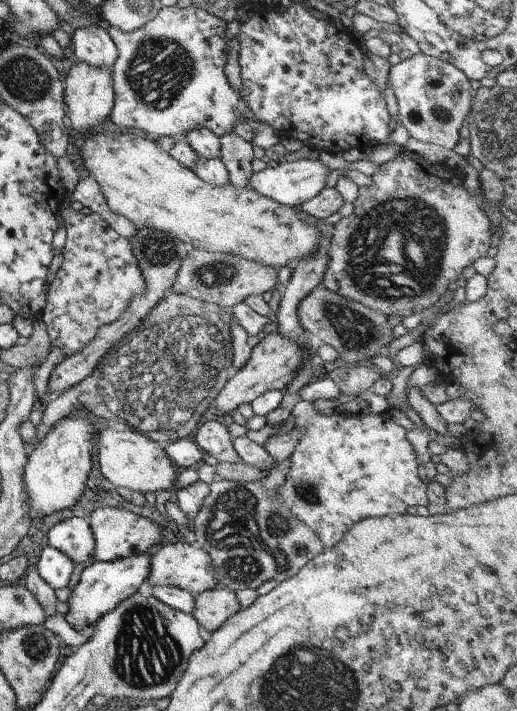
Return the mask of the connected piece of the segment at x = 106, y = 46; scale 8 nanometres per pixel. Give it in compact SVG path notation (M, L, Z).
M102 22L75 28L69 40L77 60L111 72L117 51Z

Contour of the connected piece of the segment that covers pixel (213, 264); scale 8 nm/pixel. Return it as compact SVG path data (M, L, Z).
M191 248L187 256L181 260L181 266L169 292L185 294L189 298L211 302L219 308L229 310L234 304L245 300L247 296L257 296L266 290L273 291L275 286L277 286L277 271L273 266L247 260L238 254L210 253Z

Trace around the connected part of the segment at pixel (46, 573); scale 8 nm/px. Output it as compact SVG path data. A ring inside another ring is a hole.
M45 545L40 553L39 560L36 560L35 569L37 574L53 589L65 588L69 584L73 562L61 554L59 550Z

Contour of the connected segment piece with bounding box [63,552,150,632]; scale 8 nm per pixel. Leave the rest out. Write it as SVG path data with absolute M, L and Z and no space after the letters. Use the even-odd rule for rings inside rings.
M147 552L129 558L115 559L111 562L93 561L90 565L86 565L80 573L79 581L65 602L68 609L63 614L63 618L69 627L76 632L80 632L83 628L91 628L92 624L97 622L101 616L131 596L139 588L139 584L147 578L149 556L150 552Z

